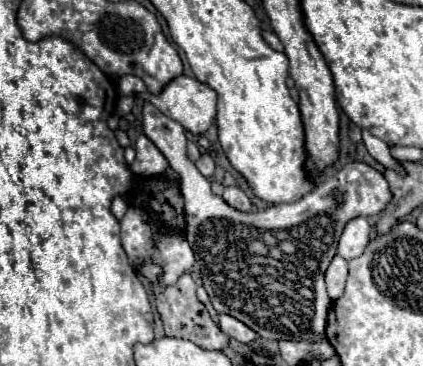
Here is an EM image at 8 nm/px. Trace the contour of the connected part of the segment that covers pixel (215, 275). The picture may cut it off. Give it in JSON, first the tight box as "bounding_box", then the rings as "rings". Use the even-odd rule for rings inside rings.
{"bounding_box":[142,102,392,340],"rings":[[[144,102],[142,108],[144,134],[156,144],[156,148],[166,156],[170,168],[180,174],[180,192],[184,196],[184,220],[186,238],[196,258],[196,266],[202,274],[204,288],[216,312],[230,314],[240,322],[248,324],[256,334],[270,340],[310,340],[316,334],[324,334],[328,308],[332,300],[326,294],[324,272],[332,258],[336,256],[338,238],[348,220],[356,216],[380,214],[392,192],[382,172],[364,164],[350,162],[342,166],[334,176],[322,180],[312,192],[292,204],[274,204],[260,212],[238,212],[228,206],[220,196],[214,196],[210,182],[198,172],[198,168],[186,156],[186,132],[172,118],[164,116],[154,104]]]}

